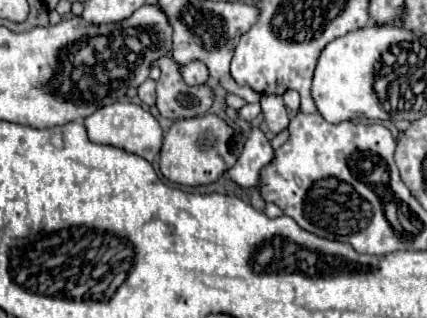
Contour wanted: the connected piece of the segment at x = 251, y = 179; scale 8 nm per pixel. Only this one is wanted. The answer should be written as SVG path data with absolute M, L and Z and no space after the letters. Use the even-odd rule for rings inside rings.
M252 129L242 155L228 175L240 187L260 187L260 171L272 163L272 159L274 147L270 145L270 139L260 129Z

